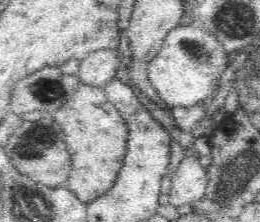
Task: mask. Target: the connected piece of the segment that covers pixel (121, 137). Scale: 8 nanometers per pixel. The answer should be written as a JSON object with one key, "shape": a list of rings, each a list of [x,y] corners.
{"shape":[[[79,83],[68,102],[54,112],[54,121],[65,133],[68,152],[72,156],[72,172],[68,190],[88,206],[106,196],[118,178],[127,150],[128,128],[119,110],[107,99],[103,87]]]}

